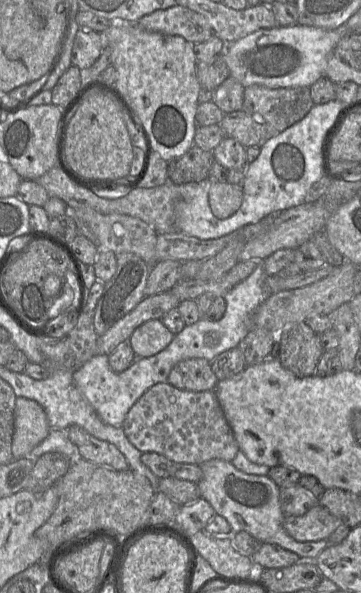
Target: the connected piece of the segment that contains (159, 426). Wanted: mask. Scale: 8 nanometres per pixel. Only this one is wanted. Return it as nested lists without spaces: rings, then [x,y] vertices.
[[[167,382],[149,388],[131,407],[123,431],[142,453],[156,452],[173,462],[202,464],[211,459],[231,462],[239,451],[233,431],[213,390],[181,390]]]

